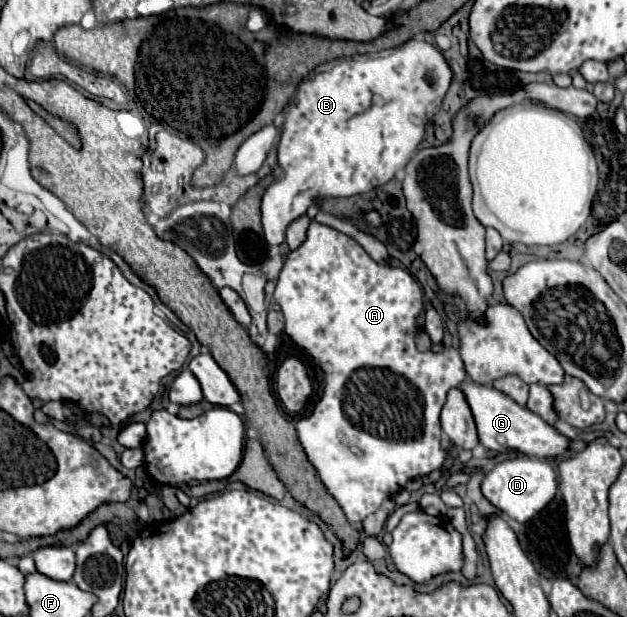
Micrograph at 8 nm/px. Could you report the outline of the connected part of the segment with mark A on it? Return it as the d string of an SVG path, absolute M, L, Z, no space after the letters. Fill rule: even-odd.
M311 221L309 225L309 231L307 231L307 241L291 251L285 259L285 265L281 269L281 275L279 275L279 281L277 281L277 287L275 287L275 301L281 305L281 313L285 317L285 333L293 339L293 343L301 349L305 349L313 361L321 367L323 375L325 375L325 385L323 385L323 391L321 391L321 401L317 401L309 413L309 417L301 417L297 421L297 435L299 435L299 441L309 457L309 461L315 465L321 481L325 483L327 491L339 501L341 509L345 511L347 519L351 523L355 521L363 521L367 515L371 515L373 511L379 509L379 505L383 503L385 497L391 497L395 493L399 493L407 481L415 479L415 477L425 477L429 475L431 471L435 469L441 469L443 463L447 461L449 457L449 451L445 451L441 447L441 425L439 425L439 413L441 413L441 407L445 403L445 395L449 389L453 387L459 387L461 381L467 377L465 373L465 363L459 355L457 349L443 349L439 353L433 353L433 351L419 351L417 345L415 345L415 333L417 333L417 315L421 313L423 309L423 293L421 293L421 285L417 283L417 279L401 269L401 267L391 267L391 265L381 265L377 261L373 261L359 243L355 243L351 237L327 227L327 225L321 225L317 221Z

